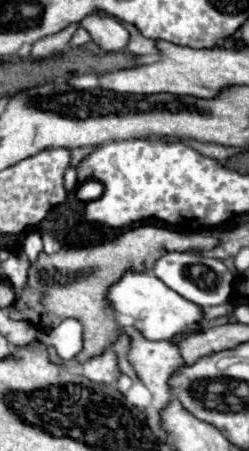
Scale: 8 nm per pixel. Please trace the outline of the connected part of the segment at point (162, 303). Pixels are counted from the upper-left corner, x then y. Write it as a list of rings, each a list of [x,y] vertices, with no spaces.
[[[126,272],[108,292],[108,300],[114,306],[116,314],[132,314],[138,316],[144,312],[146,316],[142,320],[136,320],[136,328],[142,330],[142,334],[148,340],[164,340],[172,338],[186,330],[198,330],[198,320],[202,318],[202,312],[196,304],[188,302],[186,298],[178,296],[174,290],[166,288],[162,280],[158,280],[150,272]]]

